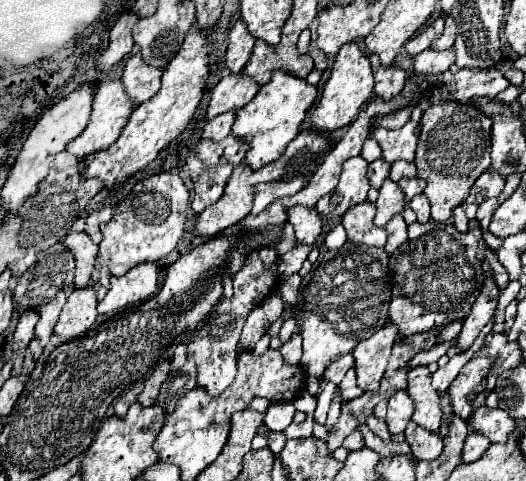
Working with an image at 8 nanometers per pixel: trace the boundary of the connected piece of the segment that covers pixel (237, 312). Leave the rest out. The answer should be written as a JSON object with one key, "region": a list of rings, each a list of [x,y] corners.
{"region":[[[248,253],[248,261],[244,263],[244,269],[240,269],[240,273],[236,277],[232,277],[234,281],[234,297],[232,299],[220,299],[214,307],[212,313],[204,319],[202,327],[198,329],[198,333],[194,335],[194,339],[188,343],[188,359],[192,359],[196,363],[198,375],[198,387],[204,389],[208,395],[216,397],[220,395],[224,389],[228,389],[236,377],[236,343],[240,337],[240,331],[246,323],[248,313],[260,305],[264,301],[266,295],[270,295],[278,281],[274,277],[274,265],[266,267],[258,253]]]}

